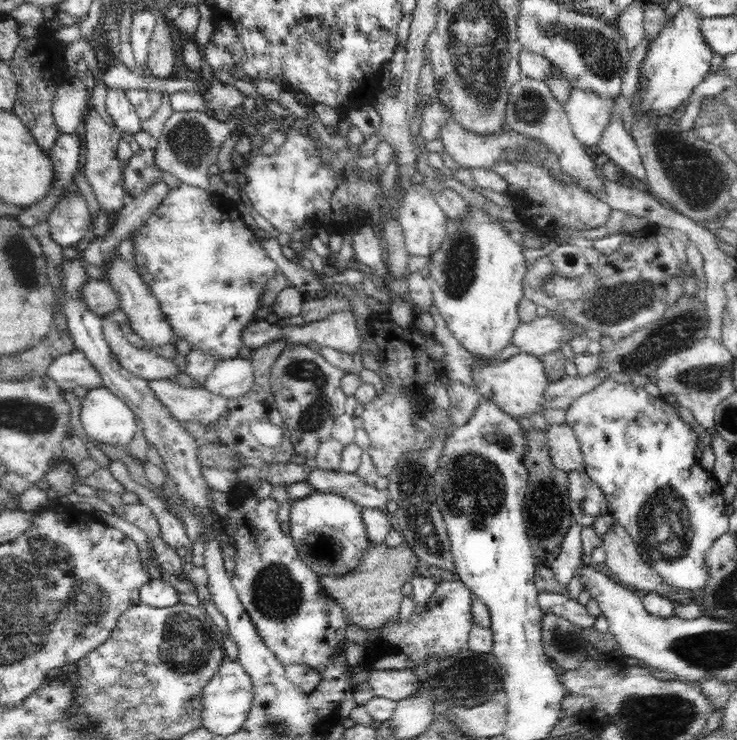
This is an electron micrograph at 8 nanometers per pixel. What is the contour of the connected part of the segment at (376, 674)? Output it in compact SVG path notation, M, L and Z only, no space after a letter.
M367 668L367 684L372 686L375 696L400 702L420 692L420 678L414 670Z

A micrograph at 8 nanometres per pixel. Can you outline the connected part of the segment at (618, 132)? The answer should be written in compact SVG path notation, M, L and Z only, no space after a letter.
M617 113L612 114L610 124L606 126L600 142L595 147L601 153L606 154L615 166L626 173L626 180L630 176L639 181L647 181L644 164L641 161L641 154L636 141L622 125L622 119Z

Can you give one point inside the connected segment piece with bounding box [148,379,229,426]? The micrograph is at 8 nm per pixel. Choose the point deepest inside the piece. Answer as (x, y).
(188, 404)

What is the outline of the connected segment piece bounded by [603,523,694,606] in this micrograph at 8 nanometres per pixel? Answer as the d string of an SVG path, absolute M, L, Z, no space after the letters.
M619 523L612 524L612 528L609 528L608 532L606 532L603 537L603 548L607 554L605 564L610 568L612 576L618 578L618 580L622 582L622 585L639 592L641 595L645 593L659 594L660 596L671 600L675 606L682 606L682 604L694 602L694 594L692 594L692 592L682 591L682 589L673 587L664 582L664 579L660 578L660 575L656 574L656 571L644 562L633 538L628 534L628 531L625 528L622 528L622 526L619 525Z

